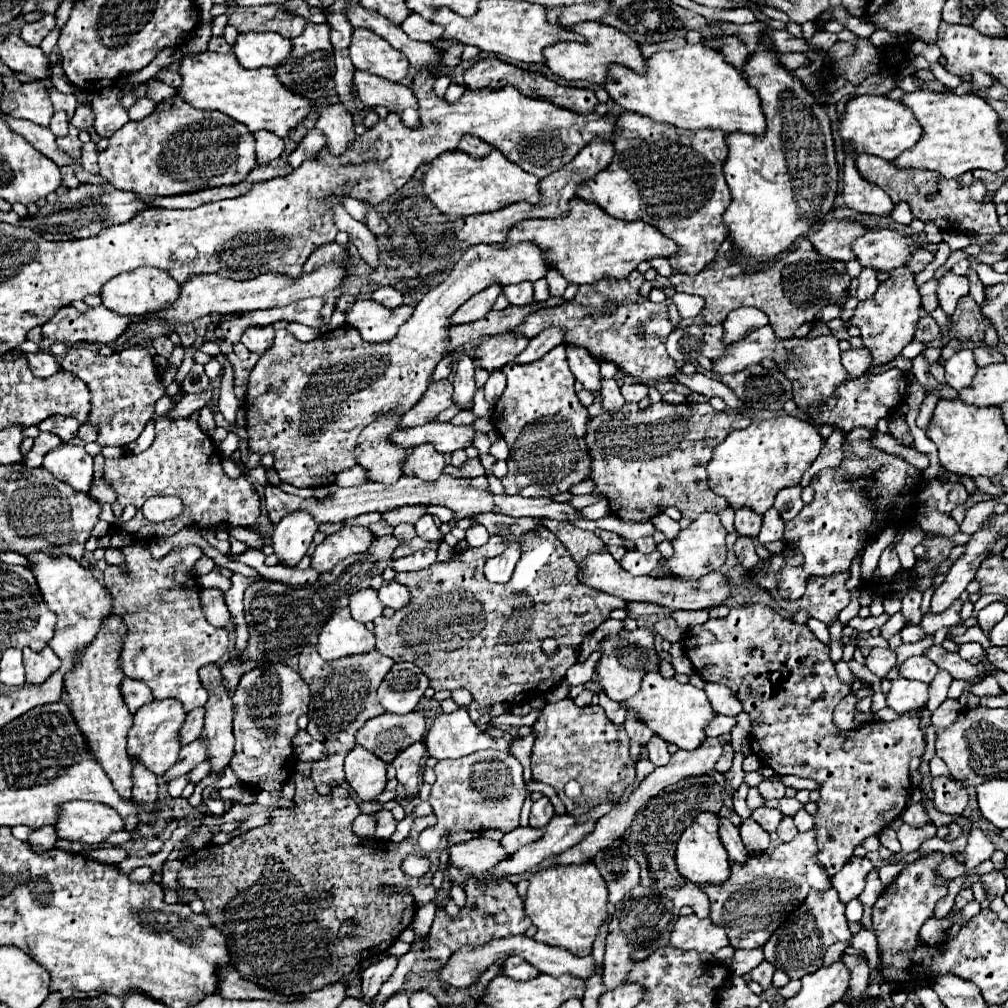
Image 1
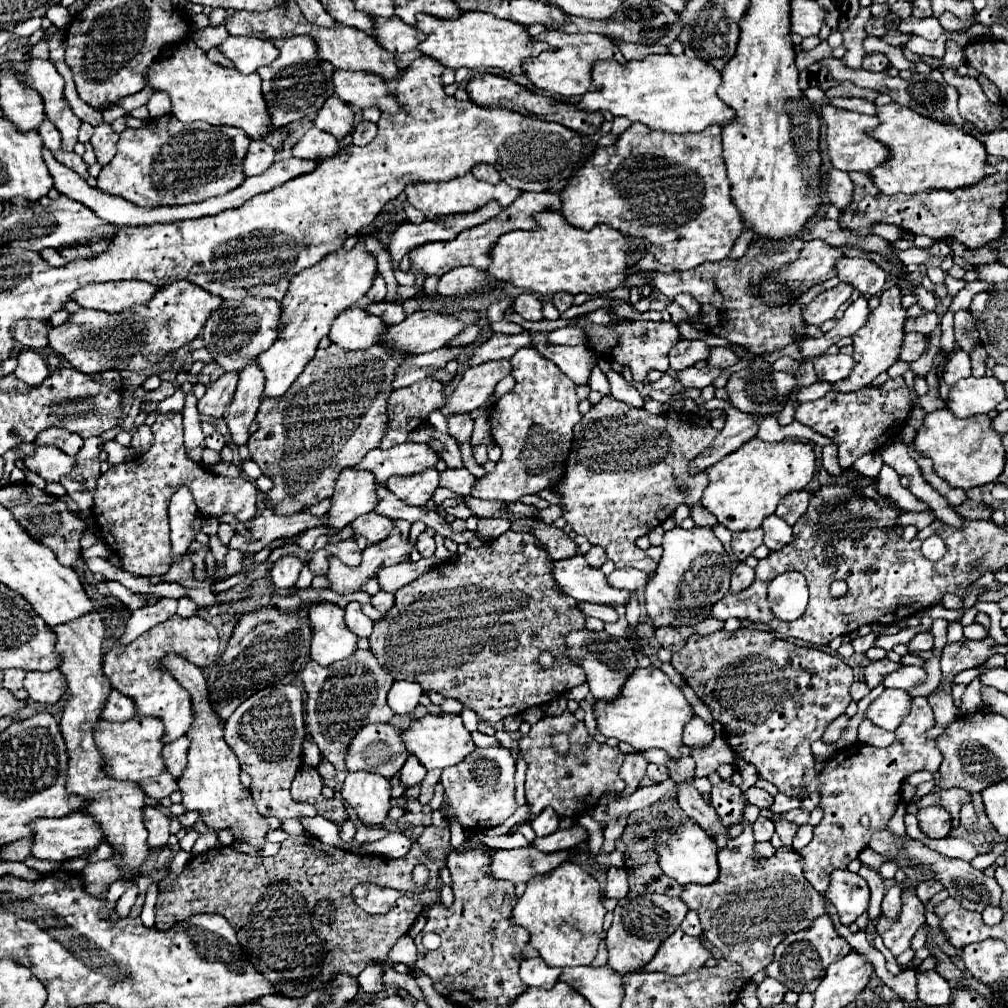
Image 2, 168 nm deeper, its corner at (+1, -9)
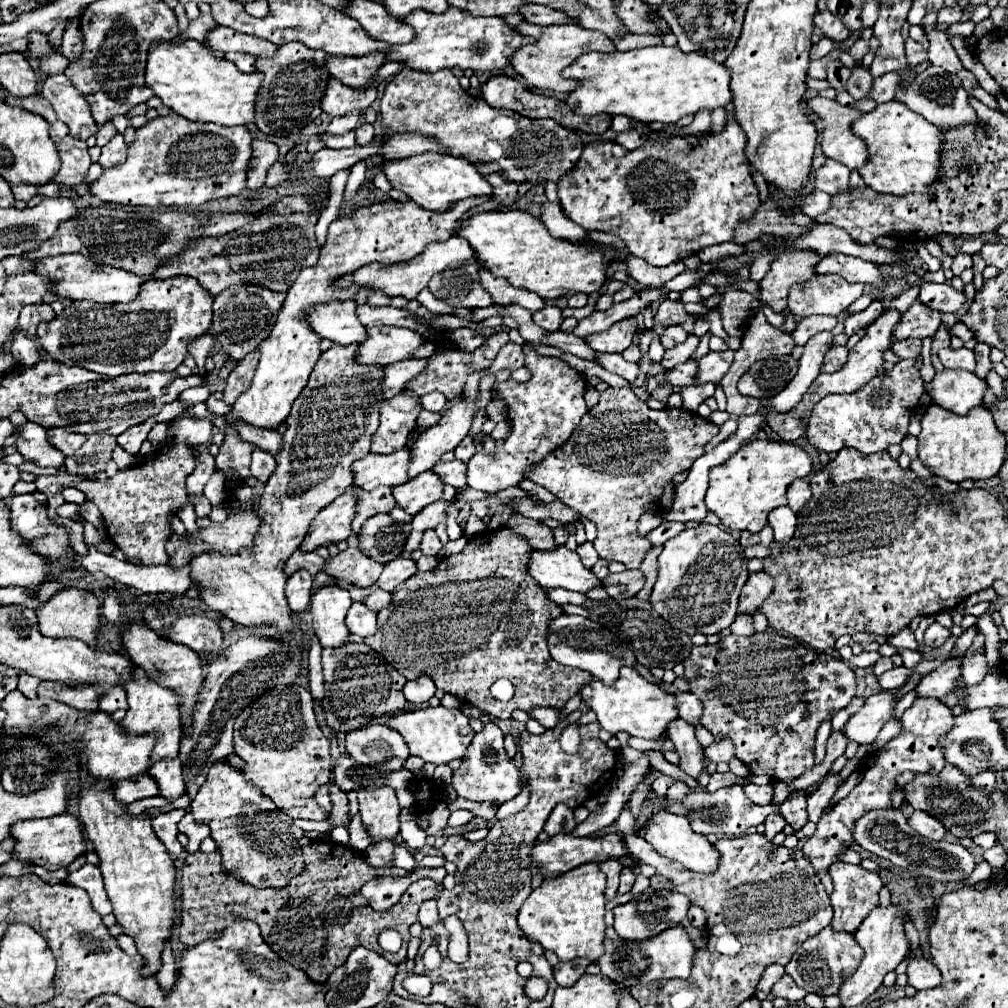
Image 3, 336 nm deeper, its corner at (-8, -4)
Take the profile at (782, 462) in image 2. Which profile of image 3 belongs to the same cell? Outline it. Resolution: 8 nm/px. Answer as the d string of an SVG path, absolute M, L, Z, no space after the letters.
M752 440L742 446L728 462L710 470L710 486L706 492L706 506L714 512L722 524L730 530L758 532L764 528L770 510L784 506L786 488L812 472L812 460L806 450L794 442L772 442L772 440Z

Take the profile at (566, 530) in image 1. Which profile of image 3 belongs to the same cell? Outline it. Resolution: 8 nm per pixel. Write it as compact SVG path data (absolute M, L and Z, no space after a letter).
M512 514L512 518L506 522L506 526L514 528L518 534L526 536L534 550L554 550L556 548L552 528L548 528L546 524L542 524L538 520L524 518L520 514Z

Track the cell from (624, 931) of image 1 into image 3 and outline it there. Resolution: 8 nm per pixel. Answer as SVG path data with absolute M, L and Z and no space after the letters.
M646 888L642 894L634 896L626 904L620 904L614 908L614 930L624 940L636 940L636 942L648 940L648 938L654 938L656 934L660 934L662 930L668 930L668 928L680 924L686 918L688 908L690 908L690 902L680 892L672 892L672 890L660 892L660 890Z

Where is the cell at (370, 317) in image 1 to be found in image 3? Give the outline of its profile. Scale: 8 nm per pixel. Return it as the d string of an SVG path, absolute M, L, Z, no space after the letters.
M354 300L320 304L308 310L308 320L322 338L336 344L360 344L368 336L368 328L356 318L356 308Z

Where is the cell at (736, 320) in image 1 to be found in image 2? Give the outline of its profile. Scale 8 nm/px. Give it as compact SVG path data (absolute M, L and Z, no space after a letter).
M713 347L709 357L707 357L707 367L719 367L719 369L723 367L725 369L725 367L735 365L735 363L739 363L739 357L727 347Z

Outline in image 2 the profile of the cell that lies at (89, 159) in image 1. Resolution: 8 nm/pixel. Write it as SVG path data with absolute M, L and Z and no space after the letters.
M59 149L59 151L55 151L53 155L55 155L55 159L57 159L61 165L73 169L75 173L79 173L79 177L83 177L87 183L91 183L91 187L95 187L95 179L89 177L89 173L87 173L87 165L83 163L83 159L81 159L77 153L67 153L67 151Z

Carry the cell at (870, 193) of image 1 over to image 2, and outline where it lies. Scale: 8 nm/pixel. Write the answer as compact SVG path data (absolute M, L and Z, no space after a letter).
M831 167L827 171L829 177L829 185L827 185L827 199L831 205L835 205L837 209L843 209L851 203L851 195L853 195L853 183L849 179L847 173Z

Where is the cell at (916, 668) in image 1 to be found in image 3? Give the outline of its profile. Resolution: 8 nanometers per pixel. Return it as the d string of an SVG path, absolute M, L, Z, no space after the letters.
M898 666L898 668L892 668L888 670L884 676L878 678L882 690L898 690L902 688L910 678L910 670L906 666Z

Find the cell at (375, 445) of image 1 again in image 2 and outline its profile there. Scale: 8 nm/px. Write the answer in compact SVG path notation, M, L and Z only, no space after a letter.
M349 469L343 471L335 483L335 493L331 497L331 509L327 511L325 525L331 529L329 535L337 535L343 527L353 523L359 515L371 513L377 505L375 479L365 471Z

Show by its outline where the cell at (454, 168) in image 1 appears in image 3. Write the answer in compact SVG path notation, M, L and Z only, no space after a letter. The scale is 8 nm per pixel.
M428 152L404 160L390 160L384 168L384 174L394 188L402 190L406 196L410 196L418 206L426 210L450 210L458 200L492 194L492 186L486 182L482 174L476 172L476 168L468 160L454 158L448 154Z

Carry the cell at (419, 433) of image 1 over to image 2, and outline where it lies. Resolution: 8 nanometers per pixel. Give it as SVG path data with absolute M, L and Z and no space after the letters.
M401 443L385 451L369 451L355 469L373 473L375 483L387 483L393 475L409 477L427 467L435 467L439 459L441 457L427 443Z

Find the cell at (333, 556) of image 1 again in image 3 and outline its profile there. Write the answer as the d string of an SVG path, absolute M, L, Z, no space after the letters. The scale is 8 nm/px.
M346 548L344 552L338 552L336 556L326 558L324 572L332 578L342 578L352 582L354 586L372 586L384 566L380 566L376 560L362 554L360 548Z

